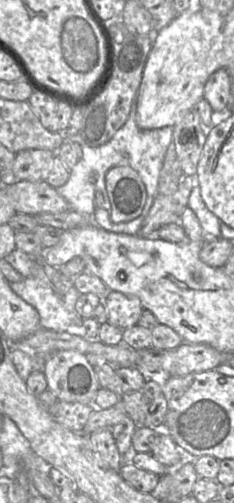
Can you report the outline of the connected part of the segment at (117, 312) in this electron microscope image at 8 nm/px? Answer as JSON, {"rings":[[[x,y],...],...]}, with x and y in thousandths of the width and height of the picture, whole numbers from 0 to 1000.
{"rings":[[[466,577],[440,590],[462,642],[530,656],[585,646],[615,616],[598,596],[509,579]]]}

